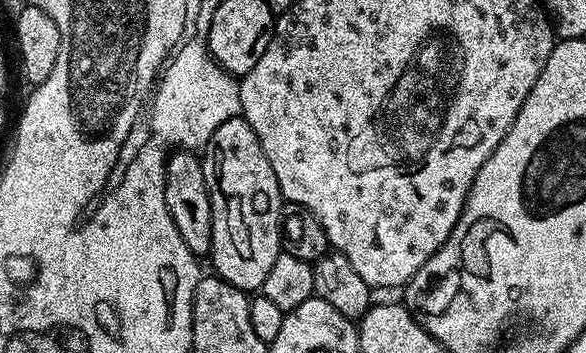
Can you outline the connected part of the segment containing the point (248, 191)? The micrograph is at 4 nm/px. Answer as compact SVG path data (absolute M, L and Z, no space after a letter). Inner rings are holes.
M242 116L221 123L221 127L213 131L209 143L202 150L201 160L213 207L213 243L209 262L215 268L212 269L214 276L244 291L262 290L265 275L269 275L269 270L281 252L279 220L285 212L285 202L277 183L277 175L273 175L273 167L269 167L269 159L265 159L265 151L261 151L261 143L253 127L249 127Z

